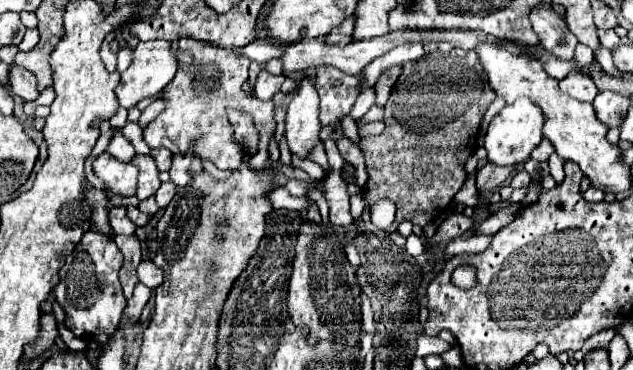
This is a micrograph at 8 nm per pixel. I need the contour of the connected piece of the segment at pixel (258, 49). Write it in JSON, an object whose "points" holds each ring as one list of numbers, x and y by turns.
{"points":[[255,40,243,48,237,48,233,50,235,54,243,54,247,56,249,60,257,60,257,62,267,62,267,60,273,60,281,54,283,46,277,46,277,44,271,44,267,40]]}

